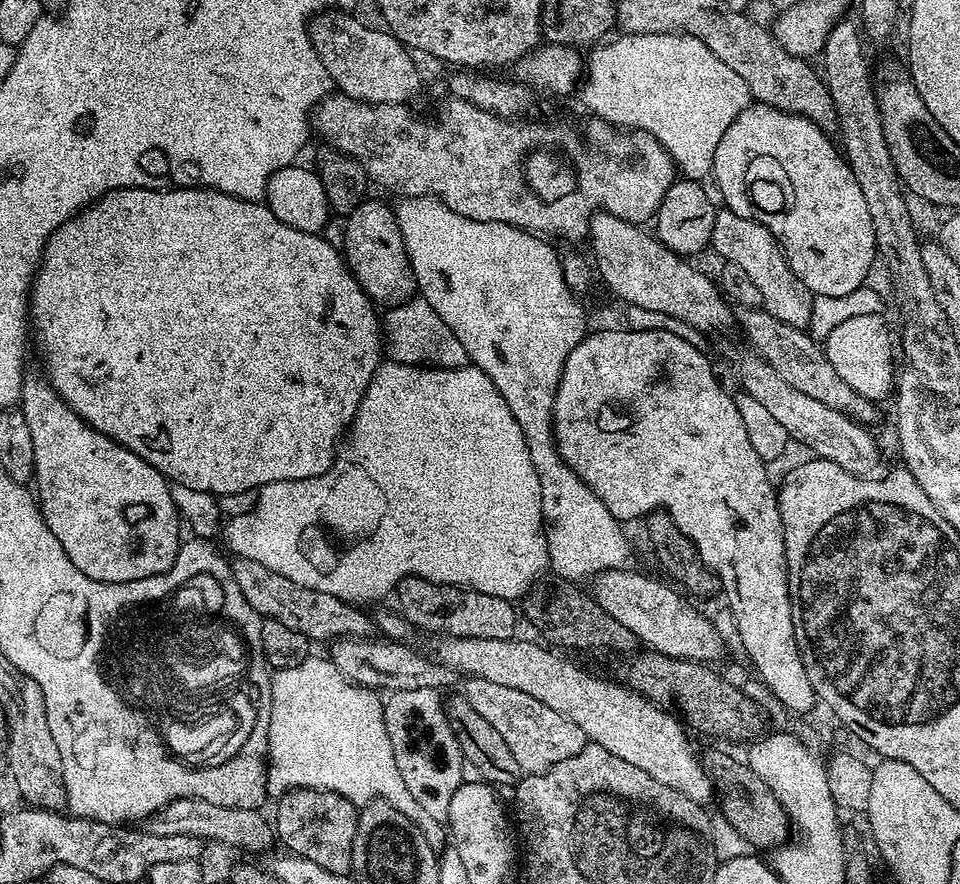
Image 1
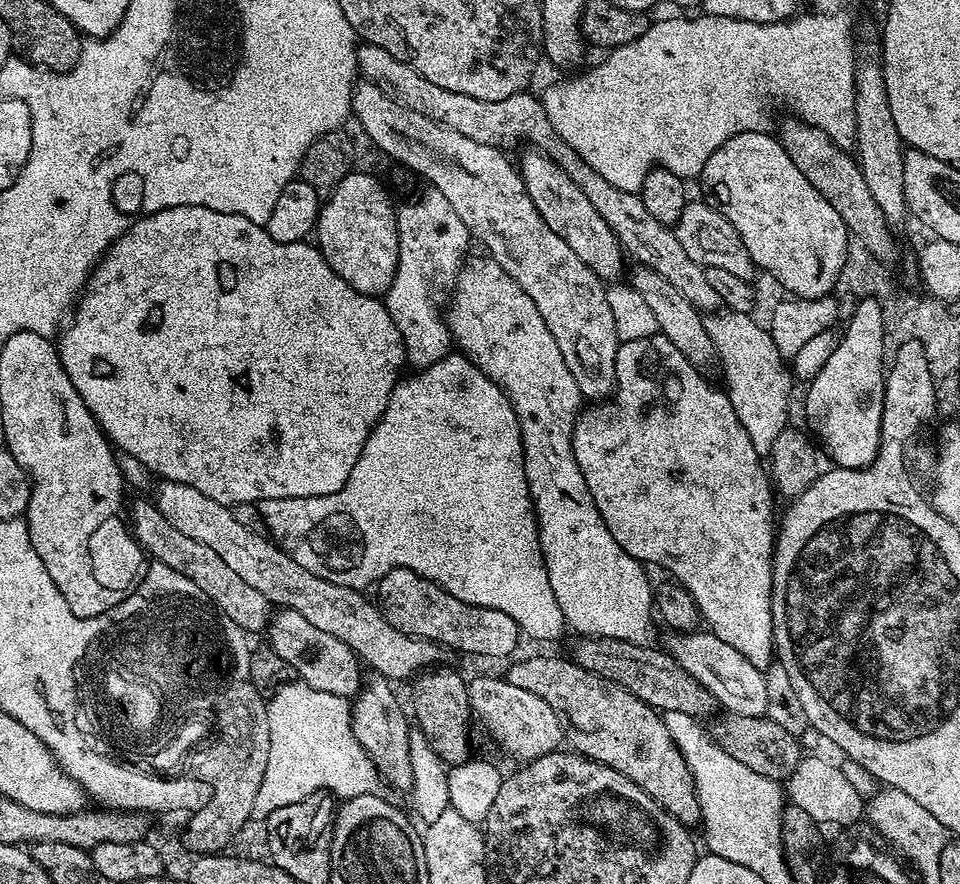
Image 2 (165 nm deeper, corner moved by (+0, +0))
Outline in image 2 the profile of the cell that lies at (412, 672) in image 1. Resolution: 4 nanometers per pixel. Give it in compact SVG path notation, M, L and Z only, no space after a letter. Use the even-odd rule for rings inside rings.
M280 608L266 629L267 636L267 643L277 652L279 658L284 659L291 671L314 690L322 690L326 694L345 698L355 697L360 691L362 661L356 651L346 646L346 642L341 642L339 638L333 638L330 634L318 630L318 626L314 626L311 622L306 622L302 614L289 608Z

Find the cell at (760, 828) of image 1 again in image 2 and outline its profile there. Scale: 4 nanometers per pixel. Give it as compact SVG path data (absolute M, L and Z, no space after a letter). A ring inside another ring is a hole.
M528 656L525 660L509 666L506 679L510 686L519 686L522 690L530 690L530 694L538 694L538 698L542 698L546 706L553 708L569 725L572 723L580 731L574 744L575 751L587 756L589 760L597 760L599 764L605 764L626 774L646 795L653 796L661 808L675 816L681 824L692 826L692 823L697 823L700 803L696 800L696 787L686 766L686 758L682 758L672 741L672 735L664 729L663 715L646 702L642 702L642 698L630 694L630 690L614 682L587 672L571 659L563 660L560 656Z

